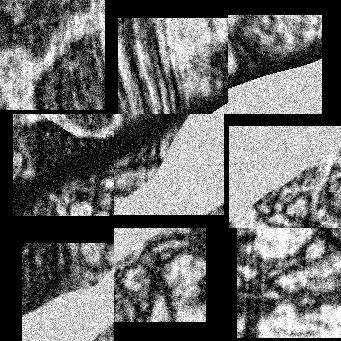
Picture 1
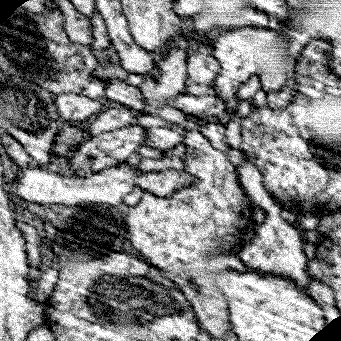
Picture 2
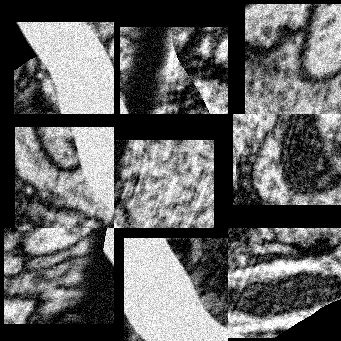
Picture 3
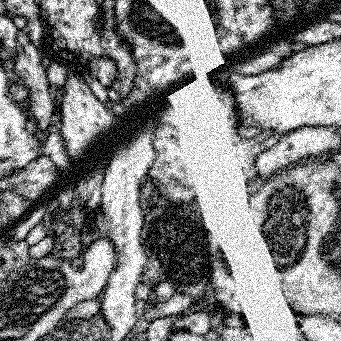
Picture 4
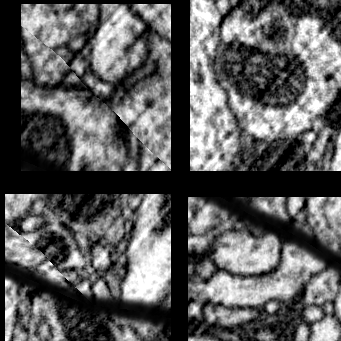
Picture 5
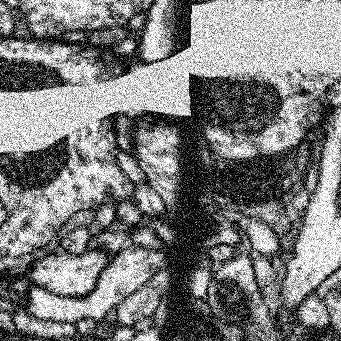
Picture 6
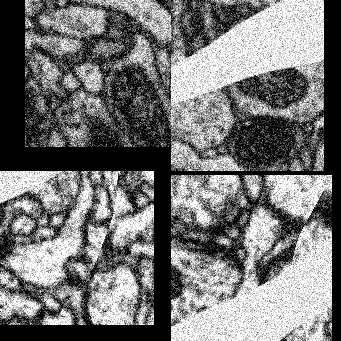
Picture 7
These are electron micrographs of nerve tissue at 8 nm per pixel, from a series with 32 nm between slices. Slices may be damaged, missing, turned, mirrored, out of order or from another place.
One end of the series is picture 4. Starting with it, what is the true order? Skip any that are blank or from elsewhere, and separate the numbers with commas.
4, 1, 7, 2, 6, 5, 3

